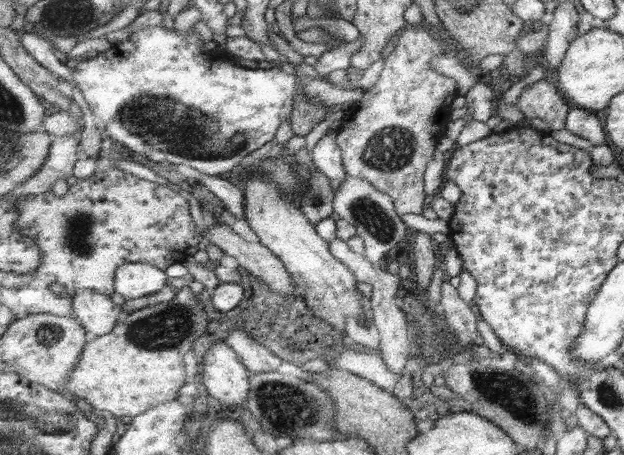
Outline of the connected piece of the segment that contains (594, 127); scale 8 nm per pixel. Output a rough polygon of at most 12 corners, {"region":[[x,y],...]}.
{"region":[[574,107],[565,127],[573,136],[585,137],[595,145],[607,141],[599,117]]}

